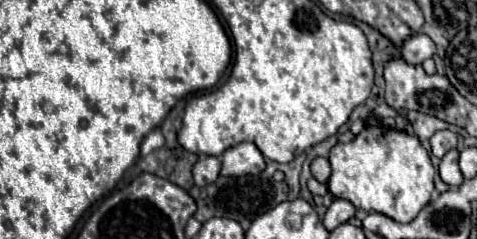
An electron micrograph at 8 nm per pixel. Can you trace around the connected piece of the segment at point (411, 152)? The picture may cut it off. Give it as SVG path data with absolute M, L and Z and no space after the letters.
M367 125L351 143L335 145L329 153L329 163L333 169L329 179L331 193L351 201L357 209L377 211L397 219L397 223L409 223L431 201L435 169L421 141L405 131Z

